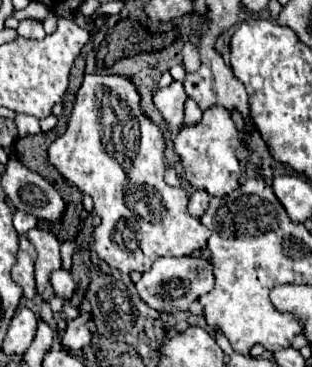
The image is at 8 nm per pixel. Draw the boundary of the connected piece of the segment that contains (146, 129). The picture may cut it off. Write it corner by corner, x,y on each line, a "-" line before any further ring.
84,75
66,133
48,149
48,159
58,173
92,197
94,213
102,219
94,229
94,249
102,261
122,273
146,273
158,257
192,255
206,245
206,227
186,209
190,197
182,187
170,187
164,181
164,147
164,133
140,111
140,95
130,79

